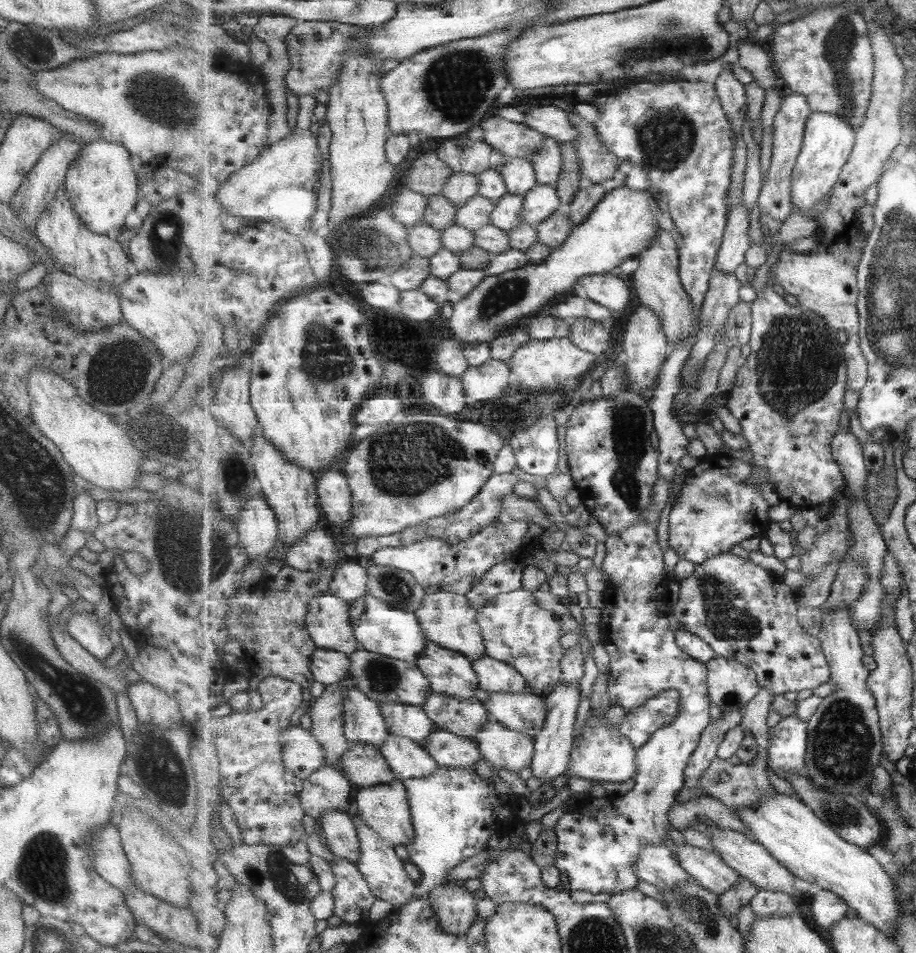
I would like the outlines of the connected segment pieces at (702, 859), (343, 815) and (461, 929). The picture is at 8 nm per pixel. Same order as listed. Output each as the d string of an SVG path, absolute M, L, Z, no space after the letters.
M689 844L677 847L677 860L705 889L721 896L742 880L742 876L715 851L699 849Z
M328 810L321 818L327 846L334 855L359 864L362 852L358 826L348 810Z
M449 882L433 890L426 899L433 905L445 932L465 936L476 926L477 900L464 887Z

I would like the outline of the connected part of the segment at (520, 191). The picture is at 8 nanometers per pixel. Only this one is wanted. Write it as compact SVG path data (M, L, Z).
M508 158L499 170L505 177L507 192L513 195L527 195L538 186L537 173L531 159Z

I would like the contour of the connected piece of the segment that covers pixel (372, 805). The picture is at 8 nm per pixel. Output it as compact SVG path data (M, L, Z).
M400 779L391 784L379 784L377 786L363 787L356 791L356 812L360 813L364 821L371 825L376 835L391 846L409 846L416 837L413 824L412 808L408 797L408 788Z

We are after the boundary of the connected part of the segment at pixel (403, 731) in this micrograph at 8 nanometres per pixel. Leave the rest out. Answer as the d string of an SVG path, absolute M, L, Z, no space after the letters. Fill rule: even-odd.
M386 702L381 706L392 734L407 737L423 748L427 745L427 739L438 729L424 707L402 702Z

